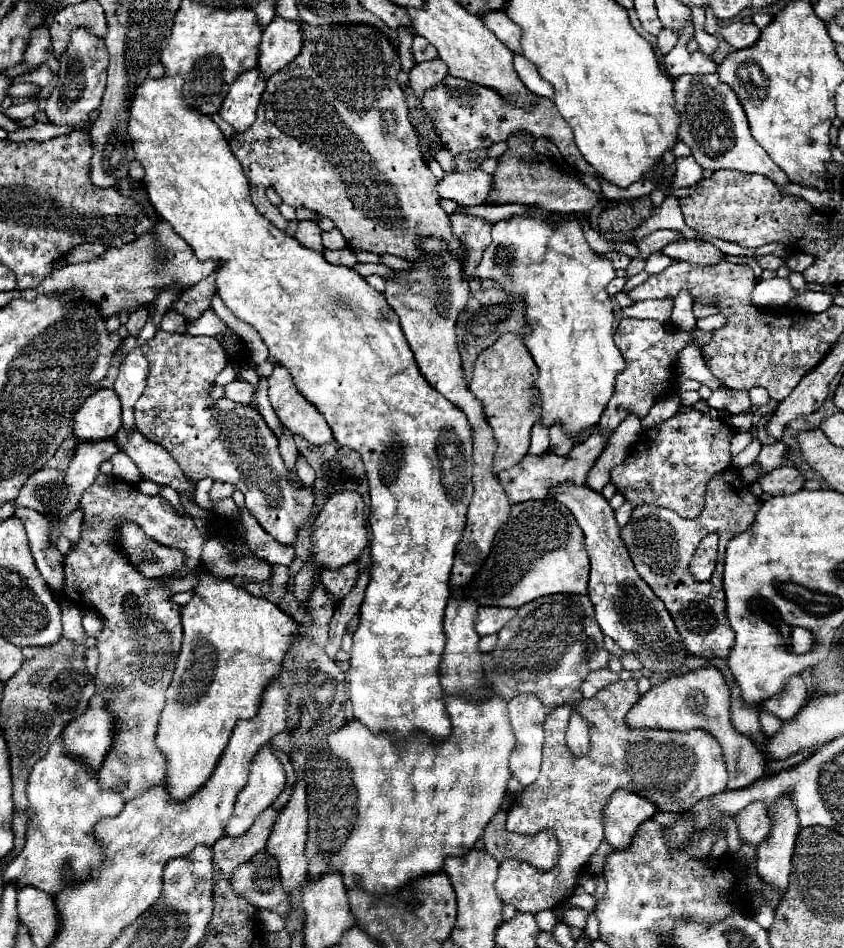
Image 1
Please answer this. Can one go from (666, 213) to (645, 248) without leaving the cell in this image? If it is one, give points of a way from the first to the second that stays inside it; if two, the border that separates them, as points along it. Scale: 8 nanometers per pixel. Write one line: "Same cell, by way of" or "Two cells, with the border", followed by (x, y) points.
Two cells, with the border (638, 246), (640, 244), (640, 241), (643, 241), (646, 237), (648, 237), (648, 235), (658, 232), (659, 230), (671, 229), (681, 231), (685, 239)

